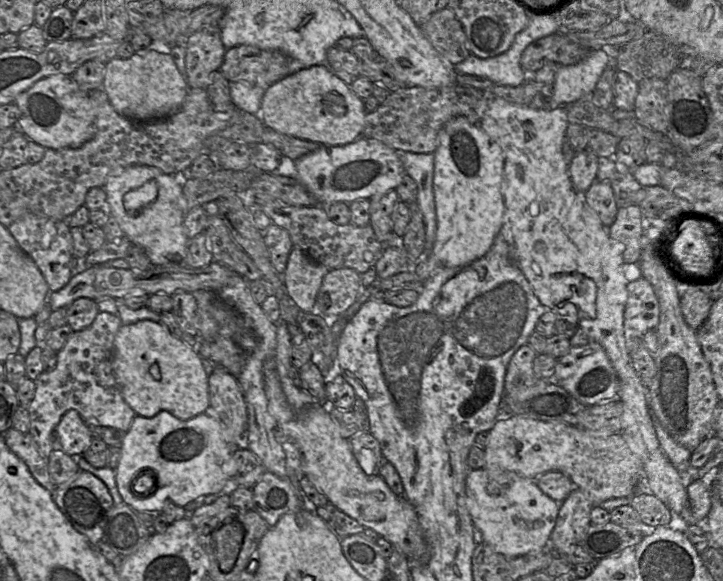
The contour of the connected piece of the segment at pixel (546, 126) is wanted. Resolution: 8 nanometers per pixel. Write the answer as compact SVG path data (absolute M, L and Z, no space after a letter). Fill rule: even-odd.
M490 97L487 109L481 121L479 122L479 126L482 128L482 130L501 147L504 156L504 171L502 184L502 194L505 202L504 222L505 220L507 220L511 224L511 231L513 235L513 261L519 266L525 278L531 285L533 292L544 306L546 306L552 312L556 313L558 316L563 316L570 322L576 324L579 328L582 328L589 336L591 341L599 343L605 350L619 379L619 391L617 396L615 397L619 399L623 405L621 428L619 433L625 439L630 449L642 460L643 471L645 475L645 486L647 485L647 488L652 492L652 494L659 498L673 512L675 517L678 517L689 504L687 494L687 481L673 466L673 464L668 459L668 457L660 446L655 428L653 426L651 411L648 405L648 388L644 386L641 379L637 375L632 365L632 360L628 348L629 336L628 330L625 328L624 320L624 312L628 299L627 280L623 271L623 253L625 251L625 247L622 243L610 238L608 234L609 228L605 227L602 224L598 215L588 205L584 193L578 191L572 183L569 174L569 165L566 163L562 152L562 146L566 140L566 130L569 124L570 123L568 120L568 116L564 107L555 106L551 109L534 109L524 105L512 104L500 97ZM538 242L542 242L545 244L546 250L544 253L536 252L535 245Z

